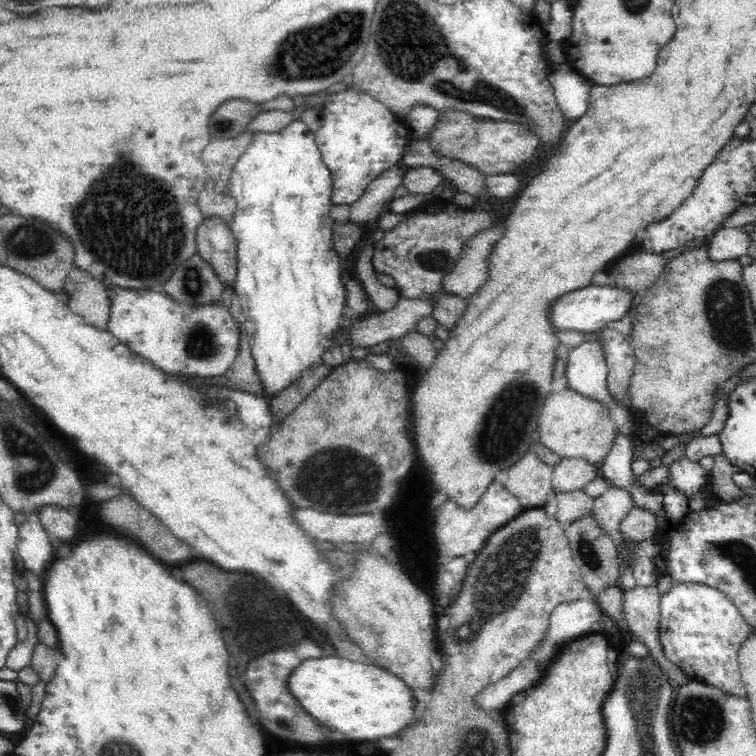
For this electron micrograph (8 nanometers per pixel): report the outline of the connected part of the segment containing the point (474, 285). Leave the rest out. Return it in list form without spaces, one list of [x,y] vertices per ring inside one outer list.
[[[494,224],[490,230],[482,230],[468,240],[454,270],[441,280],[443,294],[467,300],[482,288],[490,276],[490,270],[486,266],[492,252],[491,246],[502,238],[504,228],[505,225]]]

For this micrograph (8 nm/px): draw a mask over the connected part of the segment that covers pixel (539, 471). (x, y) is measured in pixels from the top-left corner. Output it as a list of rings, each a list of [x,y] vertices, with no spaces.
[[[529,451],[506,470],[504,486],[518,497],[524,510],[543,508],[552,492],[553,468]]]

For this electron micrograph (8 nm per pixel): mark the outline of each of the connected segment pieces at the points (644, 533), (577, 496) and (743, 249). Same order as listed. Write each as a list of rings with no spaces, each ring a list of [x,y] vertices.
[[[641,506],[632,507],[619,522],[622,538],[631,544],[658,538],[657,529],[658,519],[656,519],[654,511]]]
[[[584,489],[555,491],[554,500],[556,510],[553,516],[562,524],[562,528],[593,510],[594,499]]]
[[[724,226],[708,242],[708,255],[716,262],[741,258],[747,254],[750,241],[743,227]]]

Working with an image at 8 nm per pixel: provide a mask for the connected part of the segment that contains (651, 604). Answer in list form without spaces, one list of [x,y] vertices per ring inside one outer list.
[[[656,584],[642,588],[634,587],[623,593],[623,620],[630,632],[640,638],[648,650],[649,658],[654,660],[668,675],[669,681],[677,688],[686,686],[691,678],[664,656],[659,641],[660,592]]]

